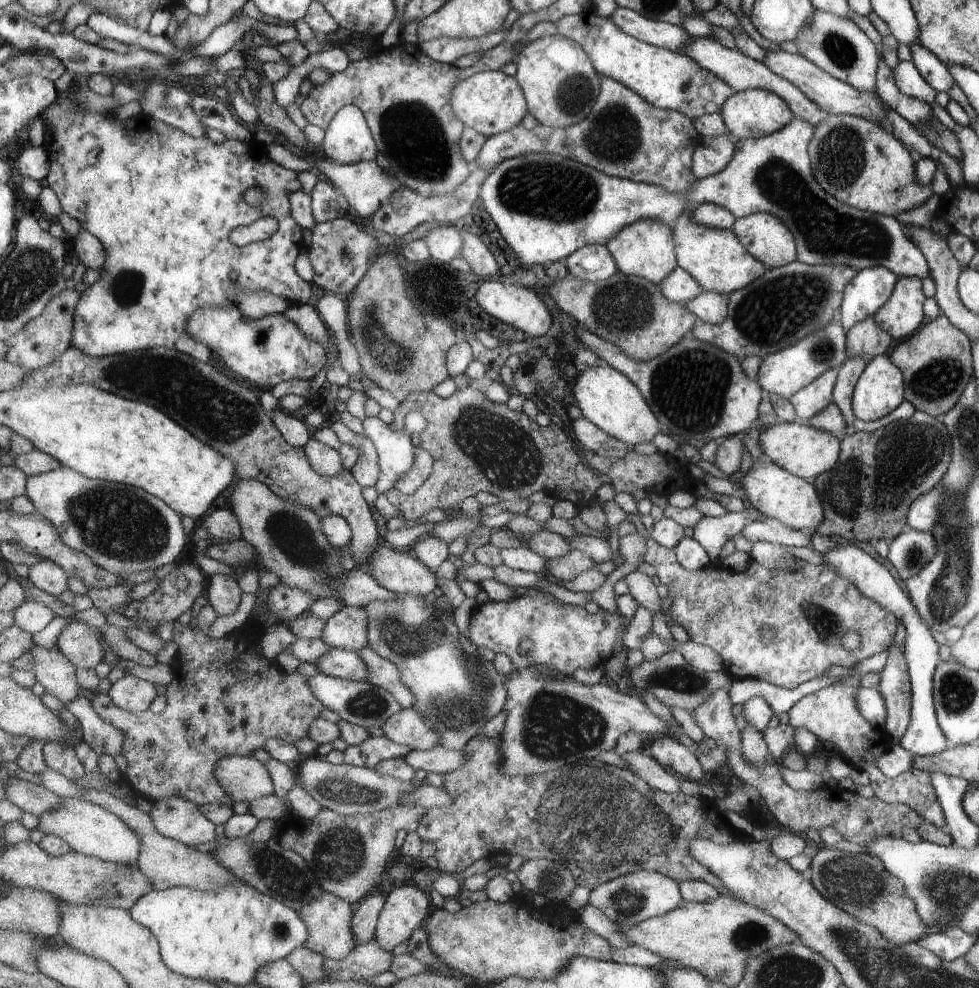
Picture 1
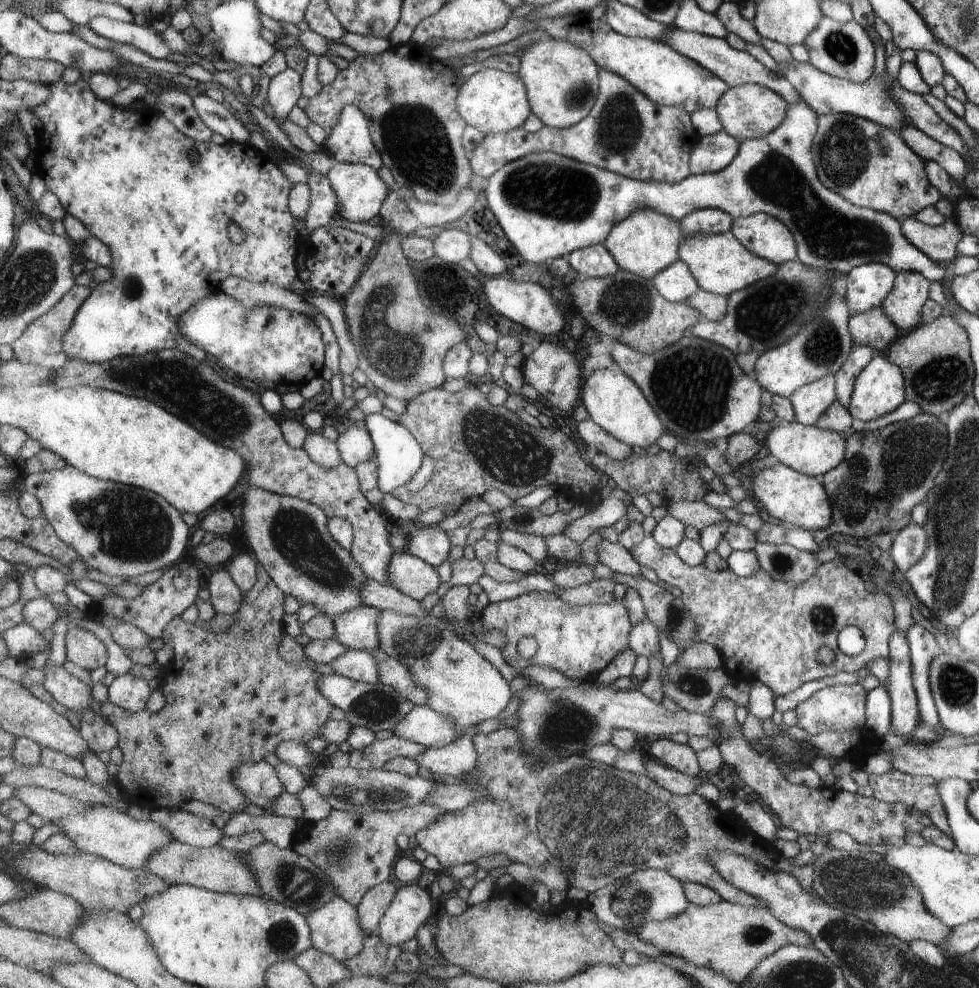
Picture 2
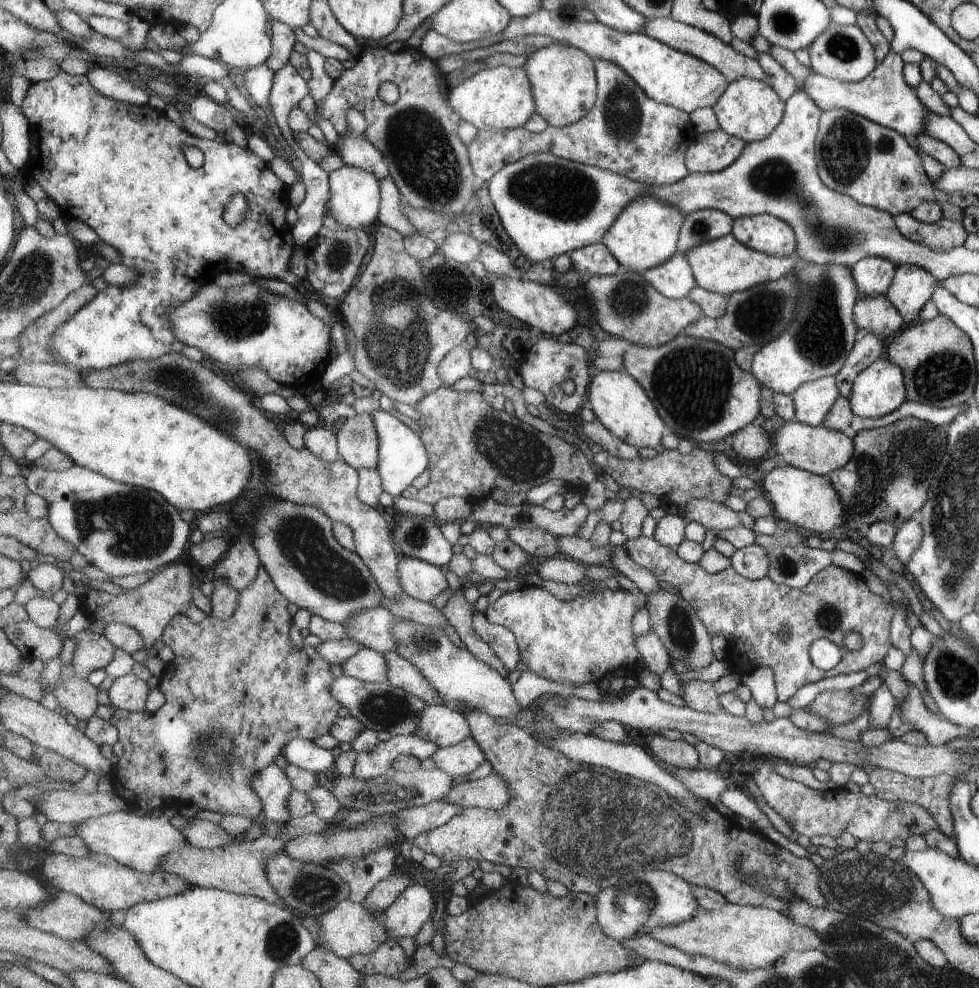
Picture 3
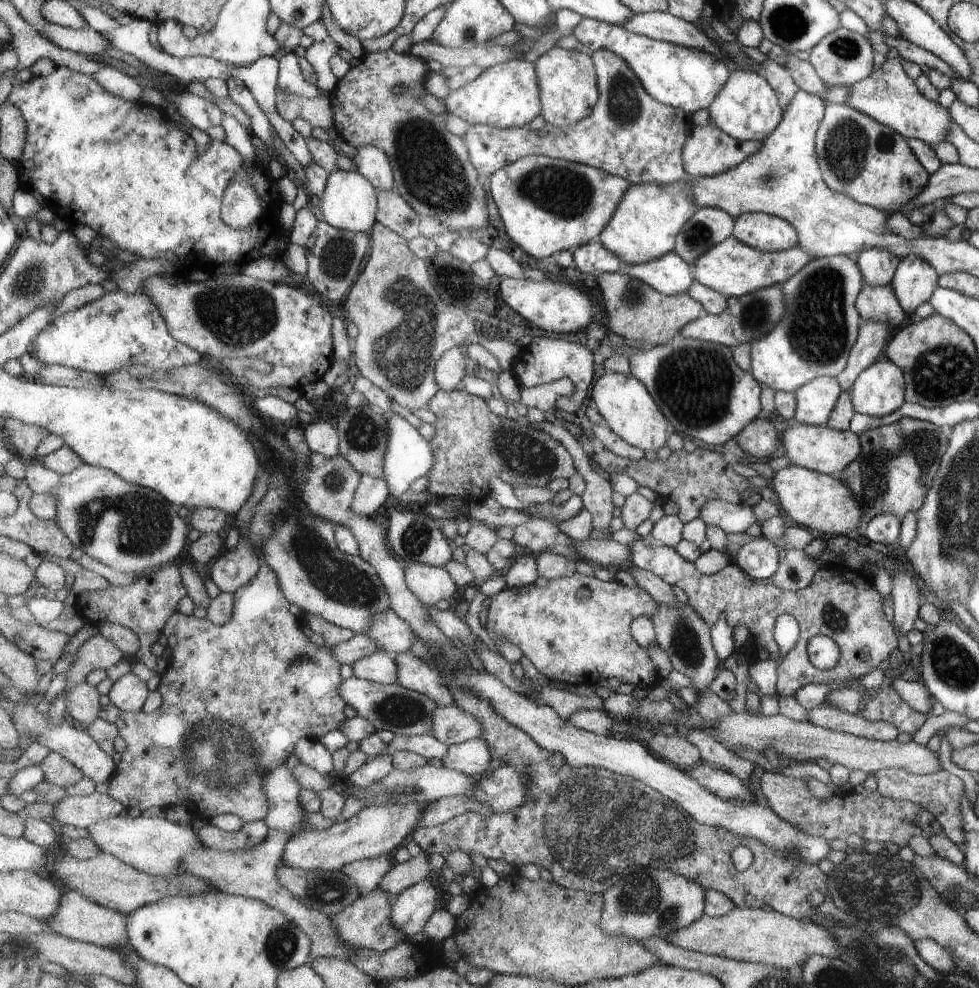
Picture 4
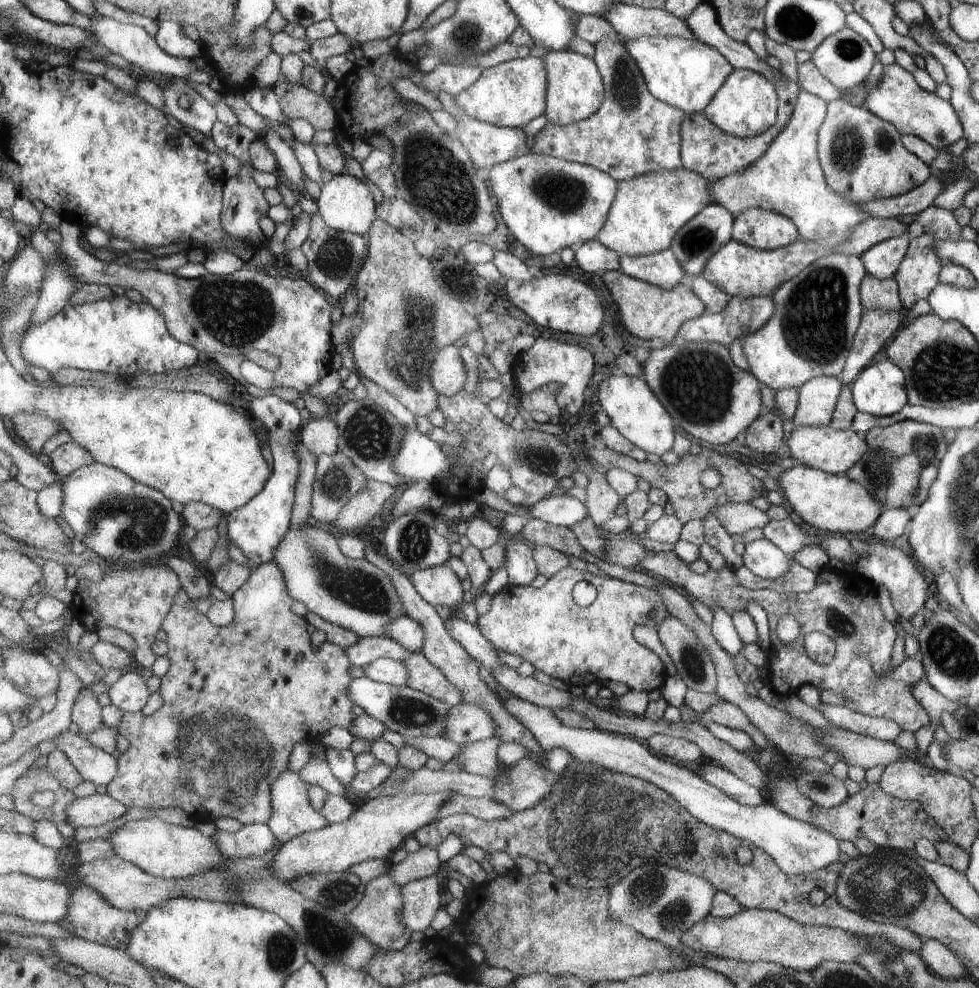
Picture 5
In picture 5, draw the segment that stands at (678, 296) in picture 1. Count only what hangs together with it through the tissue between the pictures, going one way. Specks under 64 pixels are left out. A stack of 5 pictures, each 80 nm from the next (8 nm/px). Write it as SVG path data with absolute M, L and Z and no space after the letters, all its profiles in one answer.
M670 248L634 257L620 255L619 264L622 273L667 291L677 283L687 282L684 270Z

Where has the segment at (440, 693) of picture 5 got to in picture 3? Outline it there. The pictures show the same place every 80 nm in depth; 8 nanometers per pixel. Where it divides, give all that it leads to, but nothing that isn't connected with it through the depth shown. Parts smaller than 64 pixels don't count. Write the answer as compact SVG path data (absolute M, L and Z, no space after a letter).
M395 651L384 652L383 654L390 666L388 668L390 673L388 681L391 684L421 697L428 705L444 704L443 697L438 693L438 690L413 663Z

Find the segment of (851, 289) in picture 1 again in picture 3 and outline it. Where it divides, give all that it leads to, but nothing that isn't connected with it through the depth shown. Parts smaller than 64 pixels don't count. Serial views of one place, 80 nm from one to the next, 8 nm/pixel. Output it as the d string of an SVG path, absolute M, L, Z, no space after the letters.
M868 256L859 259L851 268L858 299L885 295L894 280L895 265L881 257Z

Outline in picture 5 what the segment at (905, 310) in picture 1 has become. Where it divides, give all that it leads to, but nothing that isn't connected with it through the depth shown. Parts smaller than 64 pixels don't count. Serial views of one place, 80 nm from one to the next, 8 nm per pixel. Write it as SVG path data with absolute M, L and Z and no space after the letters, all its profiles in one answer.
M925 231L909 242L905 258L892 276L898 284L902 310L910 309L918 300L926 299L939 283L942 264L934 252L935 247L937 240Z

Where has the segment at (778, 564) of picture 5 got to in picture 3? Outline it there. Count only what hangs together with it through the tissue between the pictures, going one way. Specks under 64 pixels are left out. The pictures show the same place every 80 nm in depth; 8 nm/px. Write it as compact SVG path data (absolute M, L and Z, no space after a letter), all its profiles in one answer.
M755 543L734 551L729 560L733 570L746 579L764 577L769 564L766 550Z

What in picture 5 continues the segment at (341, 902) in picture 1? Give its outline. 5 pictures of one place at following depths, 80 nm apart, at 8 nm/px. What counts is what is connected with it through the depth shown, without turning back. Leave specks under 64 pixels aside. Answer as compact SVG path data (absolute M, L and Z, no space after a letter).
M390 871L373 879L366 886L366 895L357 908L346 914L346 919L359 933L363 933L370 941L384 951L398 951L411 942L413 931L402 922L404 907L403 887L400 887L390 875Z

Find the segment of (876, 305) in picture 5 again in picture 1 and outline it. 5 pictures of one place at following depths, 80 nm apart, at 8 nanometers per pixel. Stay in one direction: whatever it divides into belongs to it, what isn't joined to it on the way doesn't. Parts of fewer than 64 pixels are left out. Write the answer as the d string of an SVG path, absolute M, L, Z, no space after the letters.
M866 316L865 319L855 323L846 332L846 359L863 357L866 362L889 348L891 336L881 328L873 316Z

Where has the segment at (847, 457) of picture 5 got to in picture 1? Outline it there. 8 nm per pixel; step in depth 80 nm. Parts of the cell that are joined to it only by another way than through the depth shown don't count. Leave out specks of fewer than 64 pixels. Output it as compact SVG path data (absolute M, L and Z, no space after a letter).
M798 420L790 423L777 422L772 427L767 427L758 435L758 444L762 453L772 463L806 481L831 470L838 462L838 454L841 450L841 442L831 433L810 427Z

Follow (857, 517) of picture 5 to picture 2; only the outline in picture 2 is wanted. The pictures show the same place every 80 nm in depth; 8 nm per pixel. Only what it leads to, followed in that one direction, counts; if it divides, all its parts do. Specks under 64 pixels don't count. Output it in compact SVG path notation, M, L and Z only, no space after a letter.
M777 463L770 468L761 469L752 480L752 491L759 508L769 516L782 520L784 524L814 532L831 523L829 496L821 481L798 473L787 465Z

